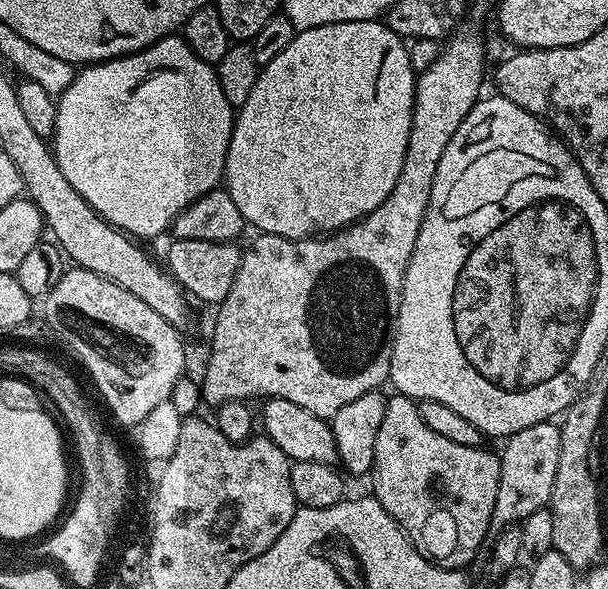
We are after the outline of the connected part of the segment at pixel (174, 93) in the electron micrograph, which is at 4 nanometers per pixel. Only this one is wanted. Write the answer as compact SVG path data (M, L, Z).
M184 35L165 36L144 48L142 52L130 52L127 56L116 56L113 60L103 60L100 64L82 67L74 75L71 84L61 92L60 96L56 97L55 103L57 113L51 137L51 151L59 170L63 170L63 178L71 182L73 189L93 207L98 216L103 217L107 223L130 237L140 238L139 236L157 236L160 232L168 233L172 229L173 219L184 208L191 202L203 198L203 194L213 191L222 183L225 174L225 159L233 133L235 110L231 102L227 102L227 98L224 97L223 86L219 86L216 67L203 62L203 58L199 58L199 54L191 50Z

